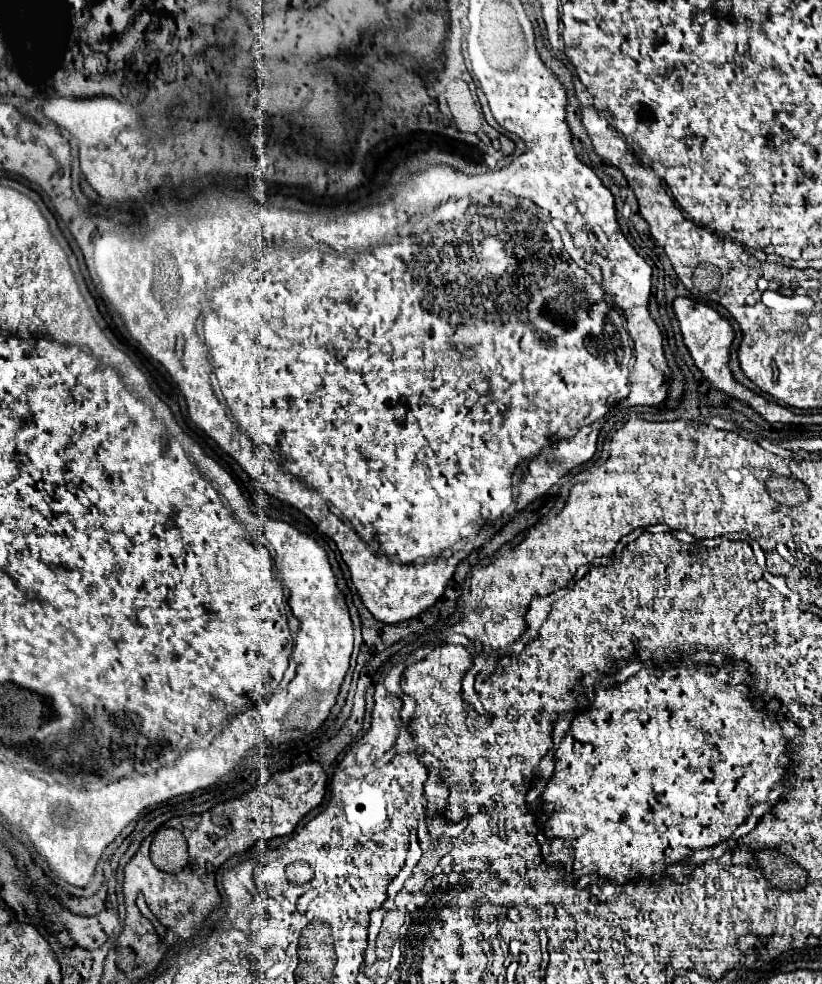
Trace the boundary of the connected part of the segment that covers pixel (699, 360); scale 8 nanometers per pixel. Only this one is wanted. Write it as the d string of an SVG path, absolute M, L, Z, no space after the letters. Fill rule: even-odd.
M676 297L674 299L674 313L680 321L680 331L682 331L682 337L684 337L684 343L696 363L696 367L704 373L704 377L720 391L748 403L756 413L760 413L766 421L770 423L804 423L804 415L794 415L790 409L778 405L778 403L770 403L766 401L764 397L756 395L754 391L746 389L742 383L738 383L728 367L728 361L730 361L730 345L734 341L734 329L730 325L730 321L726 317L722 317L714 307L710 305L704 305L704 303L698 303L698 301L692 301L688 297ZM802 417L802 419L800 419Z

